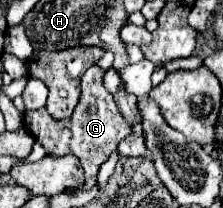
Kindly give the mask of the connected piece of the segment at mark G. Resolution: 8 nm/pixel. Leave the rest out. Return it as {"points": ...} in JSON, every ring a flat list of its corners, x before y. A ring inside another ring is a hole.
{"points":[[90,66,84,72,80,102,78,102,74,114,66,120,54,120,44,108,24,112,24,128,28,128,28,132,32,132,32,136,44,146,46,154,52,154,52,156,74,154,82,160,82,168,86,174,86,182,82,186,84,190,90,190,96,184,98,168,118,148,120,140,132,132,130,124,120,116,120,110,118,110,112,94,108,94,108,90,104,88,102,76,104,76,104,70,100,66]]}

